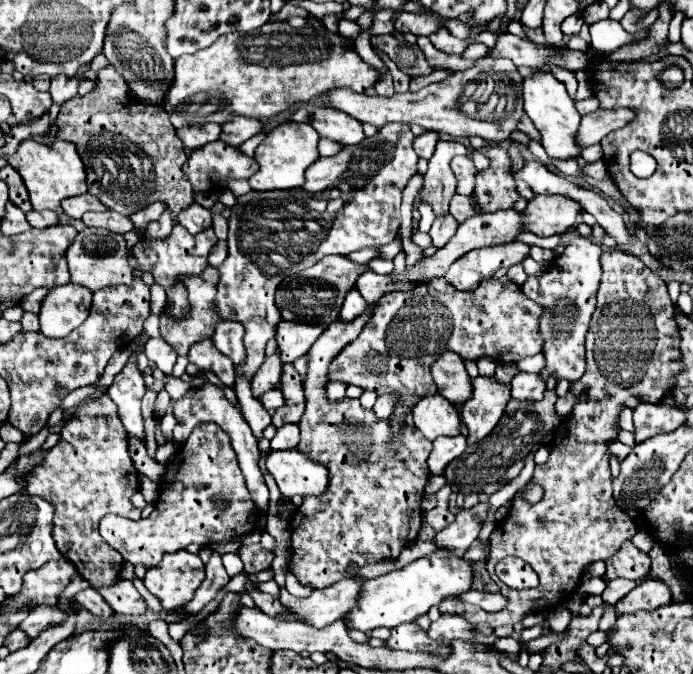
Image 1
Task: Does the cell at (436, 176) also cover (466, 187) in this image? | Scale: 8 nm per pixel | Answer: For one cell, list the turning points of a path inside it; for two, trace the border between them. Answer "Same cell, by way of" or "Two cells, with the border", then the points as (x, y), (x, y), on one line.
Two cells, with the border (457, 193), (457, 180), (451, 169), (451, 161), (455, 158), (455, 155), (469, 155)

